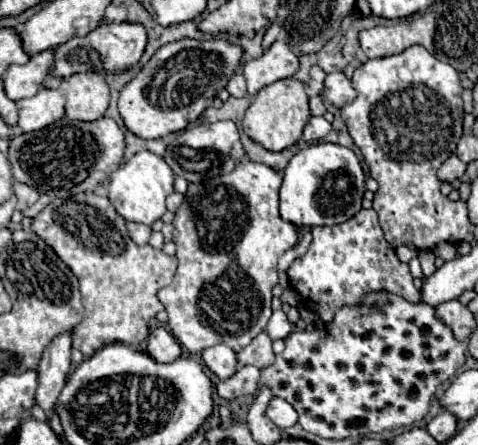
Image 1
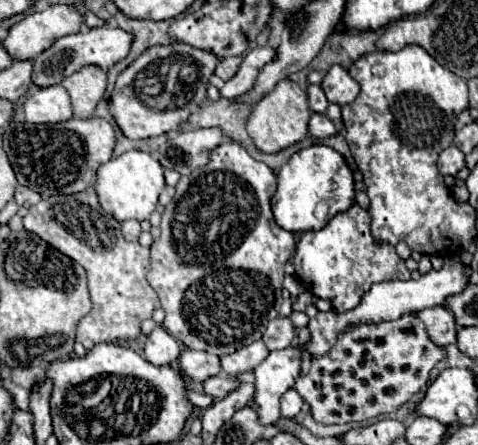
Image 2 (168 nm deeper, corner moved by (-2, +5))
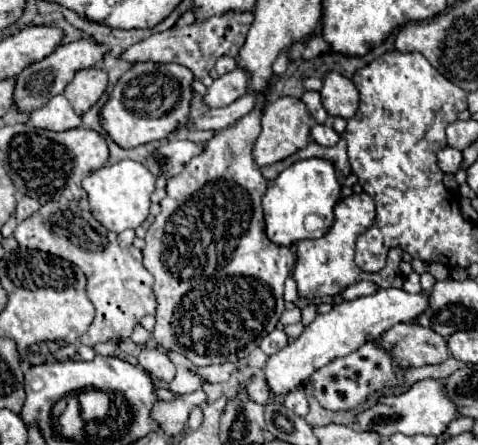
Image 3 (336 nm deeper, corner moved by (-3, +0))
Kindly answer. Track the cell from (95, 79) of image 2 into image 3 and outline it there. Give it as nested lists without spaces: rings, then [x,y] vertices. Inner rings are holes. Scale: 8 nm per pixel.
[[[101,68],[79,70],[75,78],[65,88],[65,98],[71,102],[73,110],[83,116],[105,92],[107,88],[107,72]]]

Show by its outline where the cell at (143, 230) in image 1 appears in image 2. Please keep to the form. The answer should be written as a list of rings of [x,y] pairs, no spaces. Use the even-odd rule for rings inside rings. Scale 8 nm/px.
[[[124,221],[122,223],[122,235],[124,235],[126,241],[138,241],[140,223],[138,221]]]

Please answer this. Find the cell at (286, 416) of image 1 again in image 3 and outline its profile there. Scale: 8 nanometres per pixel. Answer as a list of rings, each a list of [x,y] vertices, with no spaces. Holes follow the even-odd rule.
[[[297,388],[297,390],[293,390],[293,392],[289,392],[287,396],[285,396],[285,408],[289,408],[289,410],[293,410],[297,416],[305,416],[307,414],[307,398],[305,398],[305,390],[303,388]]]

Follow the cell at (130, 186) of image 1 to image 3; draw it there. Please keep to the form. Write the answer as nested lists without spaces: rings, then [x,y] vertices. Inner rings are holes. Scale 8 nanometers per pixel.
[[[123,160],[111,166],[103,166],[91,172],[83,180],[83,188],[89,194],[89,206],[93,216],[113,232],[123,232],[127,228],[141,226],[149,216],[151,194],[155,192],[155,176],[147,170],[145,164],[135,160]]]

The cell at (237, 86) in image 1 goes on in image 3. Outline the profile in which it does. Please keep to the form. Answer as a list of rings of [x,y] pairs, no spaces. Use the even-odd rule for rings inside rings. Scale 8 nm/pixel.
[[[223,56],[223,58],[219,58],[219,60],[217,60],[217,64],[213,66],[211,76],[213,76],[213,78],[219,78],[219,76],[223,76],[223,74],[227,74],[227,72],[235,70],[235,66],[237,66],[235,58],[231,58],[231,56]]]

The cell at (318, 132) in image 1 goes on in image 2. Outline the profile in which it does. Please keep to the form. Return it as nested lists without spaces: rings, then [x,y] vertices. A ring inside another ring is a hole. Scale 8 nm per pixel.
[[[312,113],[312,115],[310,115],[308,131],[310,131],[312,137],[324,139],[324,137],[334,135],[334,133],[336,133],[336,127],[334,127],[334,123],[332,123],[326,115],[322,115],[322,113]]]

